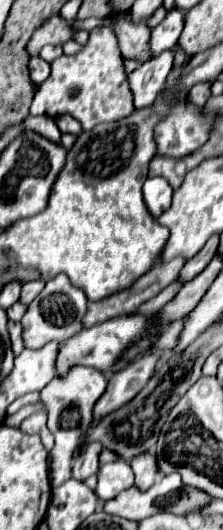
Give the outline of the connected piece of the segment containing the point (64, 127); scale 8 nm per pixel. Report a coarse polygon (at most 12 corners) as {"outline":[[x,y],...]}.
{"outline":[[61,115],[55,123],[61,133],[81,133],[71,115]]}

